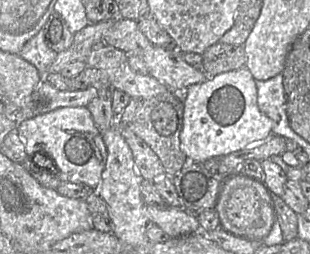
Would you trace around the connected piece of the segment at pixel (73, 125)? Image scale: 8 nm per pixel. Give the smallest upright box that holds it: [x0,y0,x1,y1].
[16,106,107,193]

